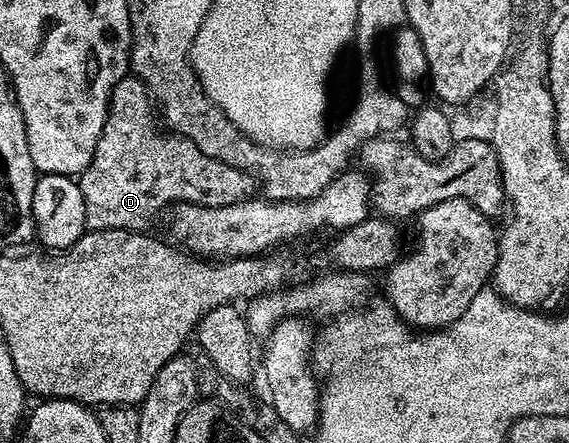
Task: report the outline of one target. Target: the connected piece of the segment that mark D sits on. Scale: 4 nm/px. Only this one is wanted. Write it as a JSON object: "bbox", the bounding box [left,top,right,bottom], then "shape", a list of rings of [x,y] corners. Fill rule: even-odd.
{"bbox":[77,74,257,232],"shape":[[[134,74],[124,76],[121,82],[117,82],[117,86],[111,91],[111,101],[107,107],[107,117],[105,118],[105,126],[101,130],[101,138],[97,142],[97,150],[93,150],[93,158],[89,162],[89,166],[83,172],[79,173],[77,183],[81,194],[85,198],[85,218],[87,219],[87,227],[91,230],[105,230],[106,228],[124,228],[130,232],[147,232],[150,229],[151,219],[158,214],[159,211],[170,209],[176,204],[200,204],[201,206],[229,206],[236,204],[242,200],[252,199],[257,192],[257,180],[250,172],[242,172],[239,168],[229,166],[225,162],[217,162],[213,158],[209,158],[209,154],[194,144],[189,138],[177,136],[170,130],[162,130],[158,132],[155,129],[155,120],[157,124],[157,112],[153,107],[153,97],[147,91],[143,81]]]}

